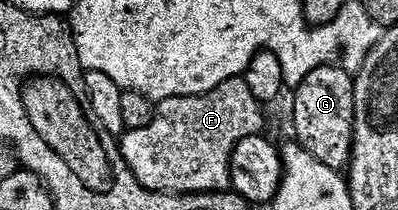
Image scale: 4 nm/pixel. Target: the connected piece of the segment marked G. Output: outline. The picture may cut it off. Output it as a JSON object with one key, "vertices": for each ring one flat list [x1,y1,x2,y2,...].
{"vertices":[[323,64,311,70,303,83,296,85,297,93,293,96,293,128,297,131,296,143,307,149,323,166,338,170,348,169,349,158,353,154,353,127,355,126,355,80,350,73,338,68,335,64]]}

